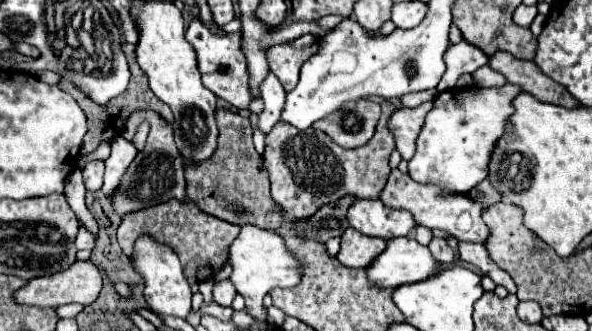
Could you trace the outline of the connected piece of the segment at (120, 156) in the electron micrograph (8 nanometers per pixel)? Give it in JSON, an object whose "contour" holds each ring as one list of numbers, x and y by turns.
{"contour":[[123,136,113,138,111,156,105,160,105,182,101,188,105,198,109,200,113,198,113,190,117,190,117,186,121,184,121,178,135,156,137,156,137,150,131,142,127,142]]}

